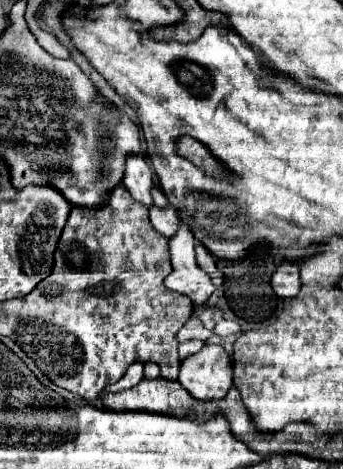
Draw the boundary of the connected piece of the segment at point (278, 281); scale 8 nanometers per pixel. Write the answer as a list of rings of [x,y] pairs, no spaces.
[[[283,262],[277,272],[273,274],[273,290],[281,296],[281,298],[291,298],[299,292],[301,288],[301,276],[299,276],[299,262]]]

